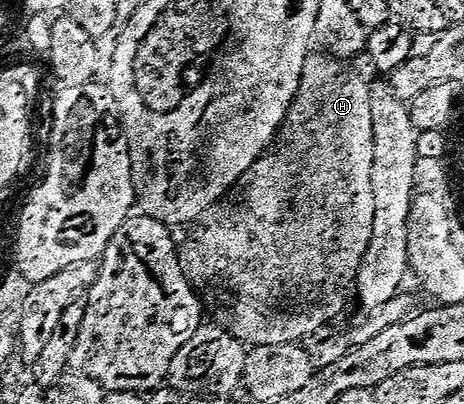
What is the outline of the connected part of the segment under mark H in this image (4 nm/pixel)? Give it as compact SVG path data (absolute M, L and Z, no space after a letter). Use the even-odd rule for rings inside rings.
M326 53L307 56L305 69L301 73L301 85L291 102L291 111L283 122L273 149L261 156L218 203L195 220L188 230L192 231L188 233L187 240L184 243L182 240L179 247L179 260L191 286L202 296L208 308L215 307L214 318L244 345L260 347L299 343L317 333L317 329L321 329L326 323L336 322L342 316L339 314L342 313L347 298L352 298L365 249L369 249L369 237L373 237L373 109L369 109L371 83L347 67L350 66L346 62Z

